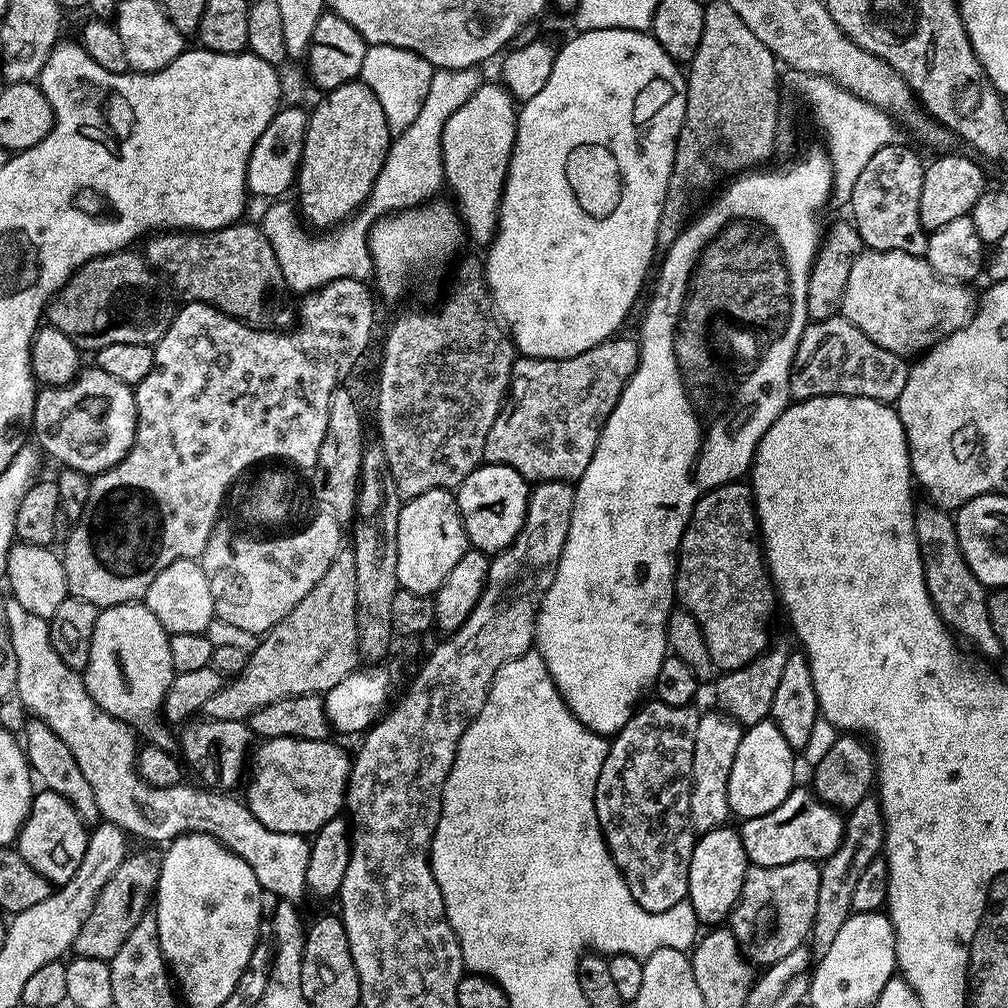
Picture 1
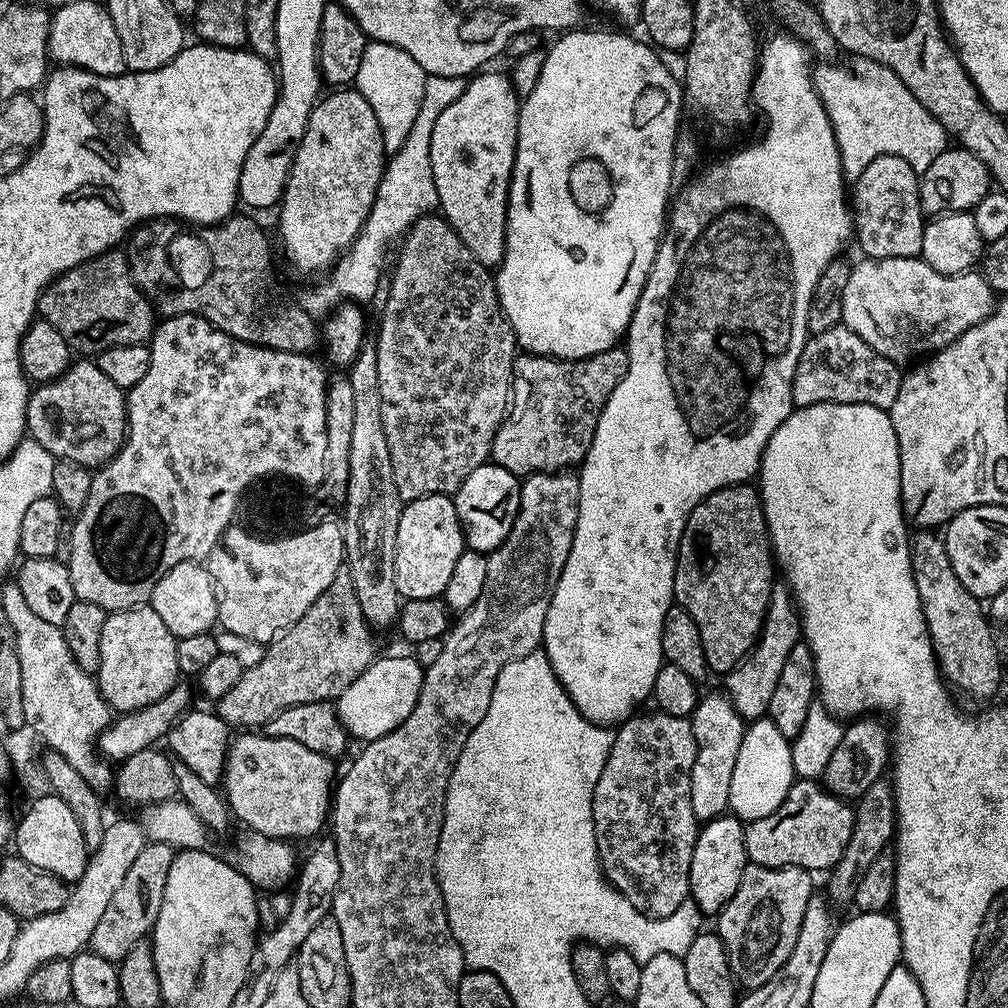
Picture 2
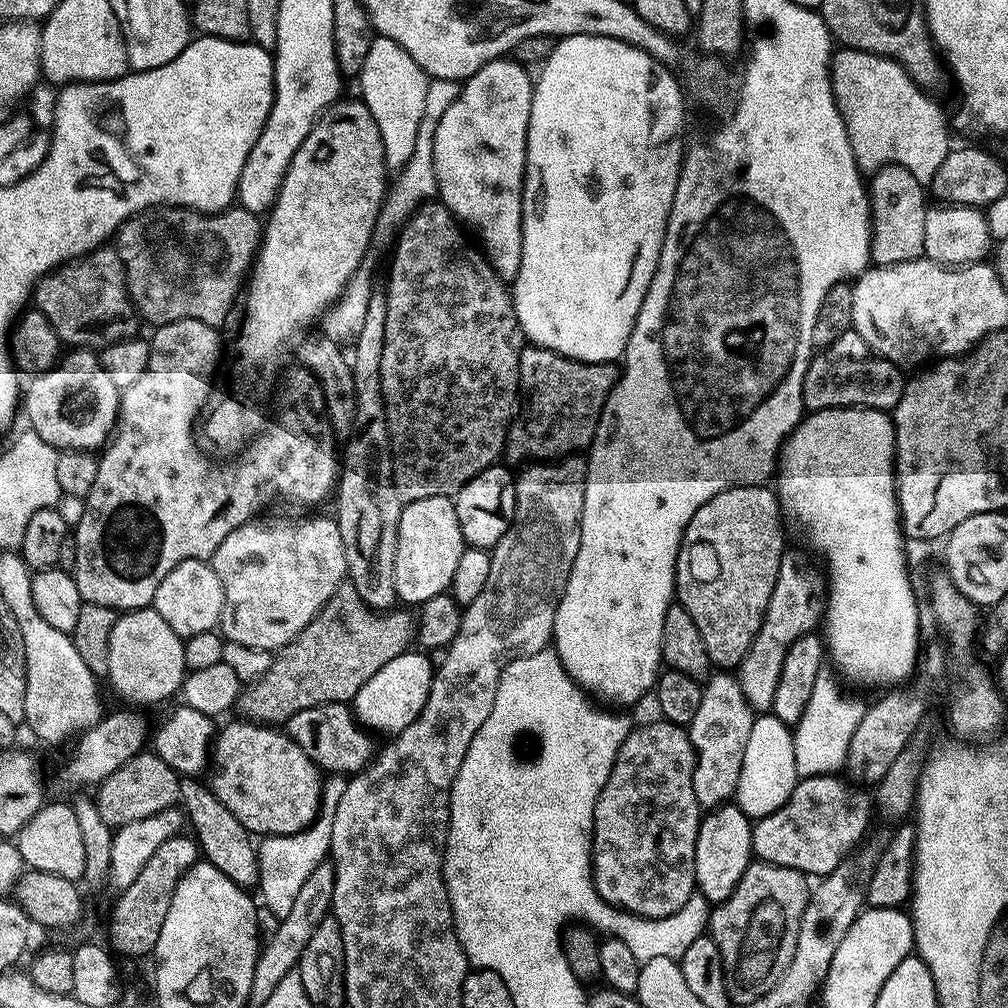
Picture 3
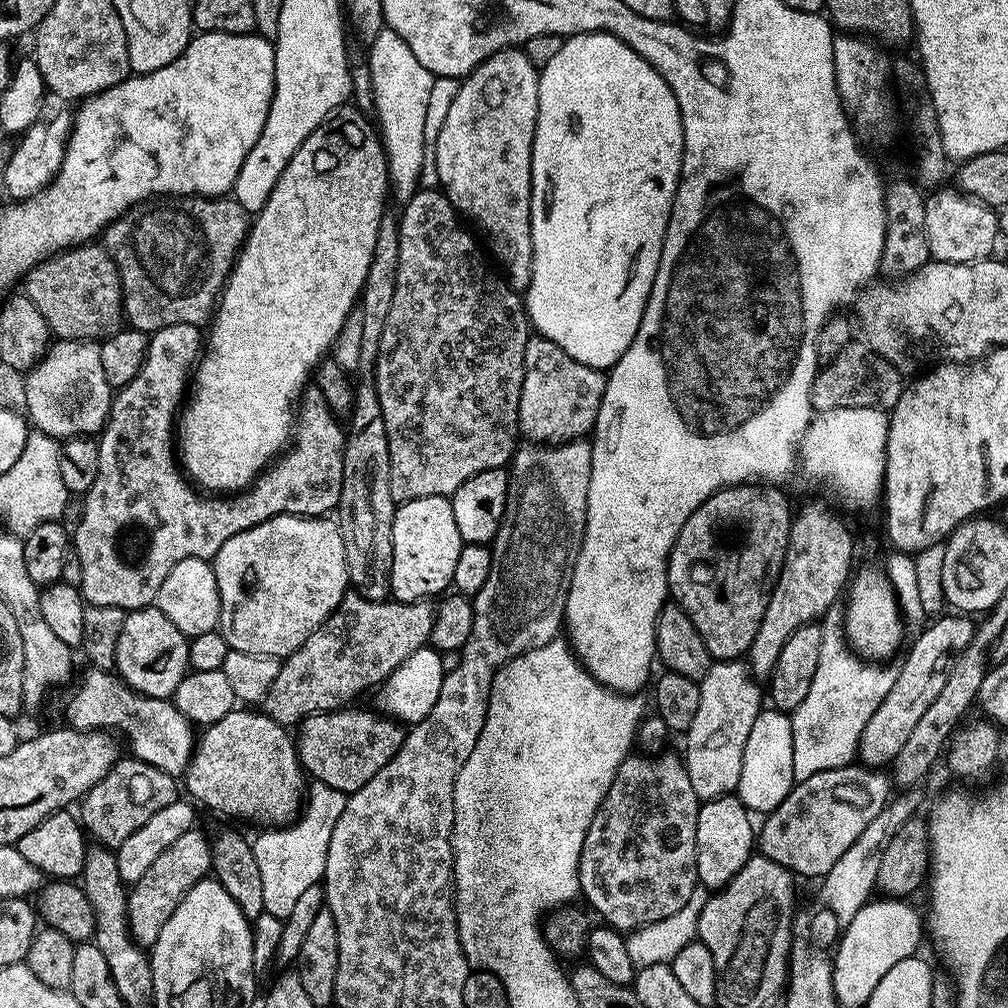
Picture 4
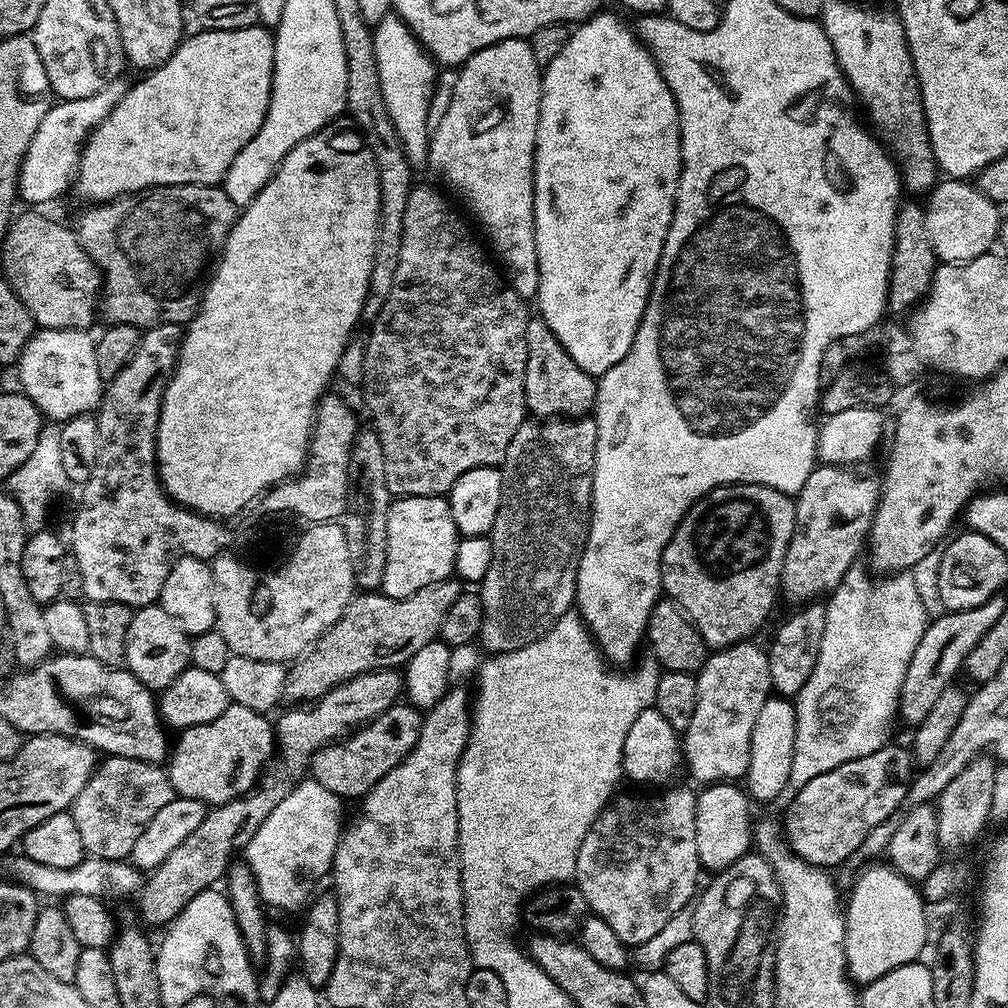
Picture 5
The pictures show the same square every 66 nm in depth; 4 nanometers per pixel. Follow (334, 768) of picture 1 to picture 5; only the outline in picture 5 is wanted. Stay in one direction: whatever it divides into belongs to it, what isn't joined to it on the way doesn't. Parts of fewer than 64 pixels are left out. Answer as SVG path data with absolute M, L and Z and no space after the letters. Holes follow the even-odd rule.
M229 703L228 708L224 709L214 721L183 729L177 735L180 736L177 740L175 737L166 761L166 771L172 783L173 793L176 796L200 800L205 806L215 806L229 804L234 798L245 796L247 792L252 791L257 787L262 773L269 767L277 751L276 729L273 721L271 719L268 721L268 719L265 713L250 710L250 706Z

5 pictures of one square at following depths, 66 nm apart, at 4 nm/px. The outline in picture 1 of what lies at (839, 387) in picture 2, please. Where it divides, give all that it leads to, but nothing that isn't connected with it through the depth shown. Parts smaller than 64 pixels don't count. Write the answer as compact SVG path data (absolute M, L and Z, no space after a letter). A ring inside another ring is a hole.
M837 314L805 323L790 366L788 395L793 401L815 396L861 396L894 402L906 386L909 367L905 357L878 346L844 315Z

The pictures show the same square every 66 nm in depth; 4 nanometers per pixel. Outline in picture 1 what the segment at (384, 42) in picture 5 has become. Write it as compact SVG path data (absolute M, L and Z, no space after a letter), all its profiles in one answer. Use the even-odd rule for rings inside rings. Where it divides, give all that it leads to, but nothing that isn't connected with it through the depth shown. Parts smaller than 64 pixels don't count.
M385 44L369 45L360 78L380 101L391 133L404 132L417 118L422 102L429 92L433 71L432 64L416 52Z

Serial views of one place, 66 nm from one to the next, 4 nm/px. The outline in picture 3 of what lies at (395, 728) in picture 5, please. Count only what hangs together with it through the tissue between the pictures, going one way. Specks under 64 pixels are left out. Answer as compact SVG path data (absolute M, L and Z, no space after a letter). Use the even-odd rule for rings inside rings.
M330 702L310 706L310 710L298 710L286 722L286 735L306 752L324 774L361 772L374 755L373 737L361 727L353 715L353 709L344 702Z

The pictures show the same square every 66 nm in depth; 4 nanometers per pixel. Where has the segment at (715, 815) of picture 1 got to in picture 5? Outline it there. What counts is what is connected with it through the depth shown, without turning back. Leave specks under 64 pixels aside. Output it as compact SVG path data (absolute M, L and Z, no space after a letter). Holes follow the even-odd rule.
M756 642L731 644L729 648L713 651L696 676L698 706L694 706L694 718L690 718L690 726L682 733L682 756L686 761L686 772L688 768L697 785L740 782L748 775L750 734L754 734L754 722L758 722L758 714L772 692L767 651L752 643Z

